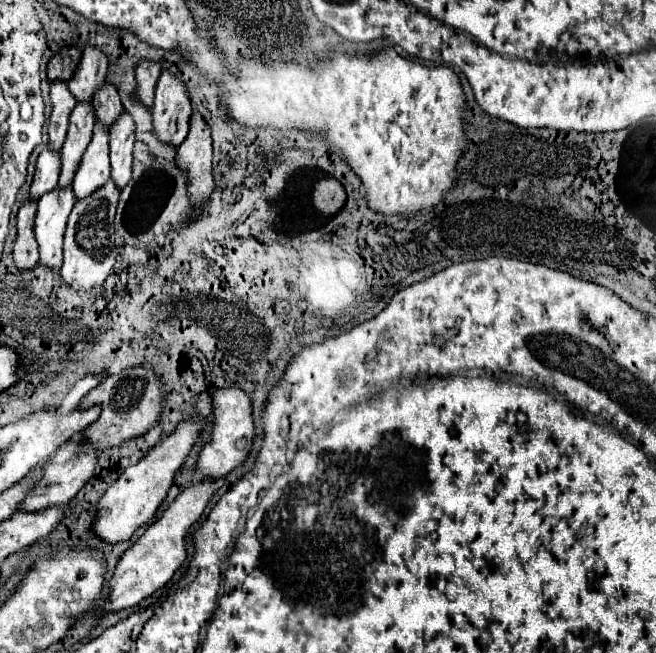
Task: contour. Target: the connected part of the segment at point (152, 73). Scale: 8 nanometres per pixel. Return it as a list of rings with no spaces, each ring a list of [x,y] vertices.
[[[140,61],[140,65],[136,67],[138,97],[140,97],[140,101],[144,101],[146,107],[152,107],[154,87],[156,87],[160,73],[162,73],[162,67],[160,67],[160,63],[154,63],[154,61]]]

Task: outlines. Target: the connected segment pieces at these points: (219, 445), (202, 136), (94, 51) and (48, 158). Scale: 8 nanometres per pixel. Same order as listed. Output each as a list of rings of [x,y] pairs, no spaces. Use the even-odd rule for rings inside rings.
[[[236,387],[218,389],[212,395],[212,399],[214,399],[214,431],[210,443],[206,443],[206,447],[200,453],[196,471],[200,471],[204,477],[220,479],[246,461],[252,449],[252,441],[256,437],[256,429],[252,423],[252,401],[242,389]]]
[[[194,111],[190,117],[190,131],[184,139],[184,143],[178,147],[176,163],[180,169],[188,173],[188,193],[196,205],[202,201],[208,201],[214,179],[212,179],[212,139],[210,129],[204,121],[204,117]]]
[[[86,45],[76,75],[72,77],[72,81],[68,81],[68,89],[78,101],[90,101],[94,91],[104,83],[106,73],[108,73],[108,57],[104,57],[102,49]]]
[[[46,147],[36,161],[36,173],[30,187],[30,197],[42,197],[58,185],[60,175],[60,151]]]

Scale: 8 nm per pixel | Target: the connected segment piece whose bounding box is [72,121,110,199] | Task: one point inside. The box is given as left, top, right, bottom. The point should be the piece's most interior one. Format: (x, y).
(94, 171)

